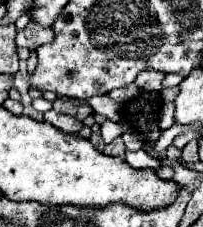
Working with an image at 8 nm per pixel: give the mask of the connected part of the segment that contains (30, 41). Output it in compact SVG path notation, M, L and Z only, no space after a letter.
M31 21L27 25L27 29L17 31L17 47L27 47L27 49L35 51L37 47L41 47L45 43L51 43L53 37L55 37L55 33L51 27L41 27L39 23Z

